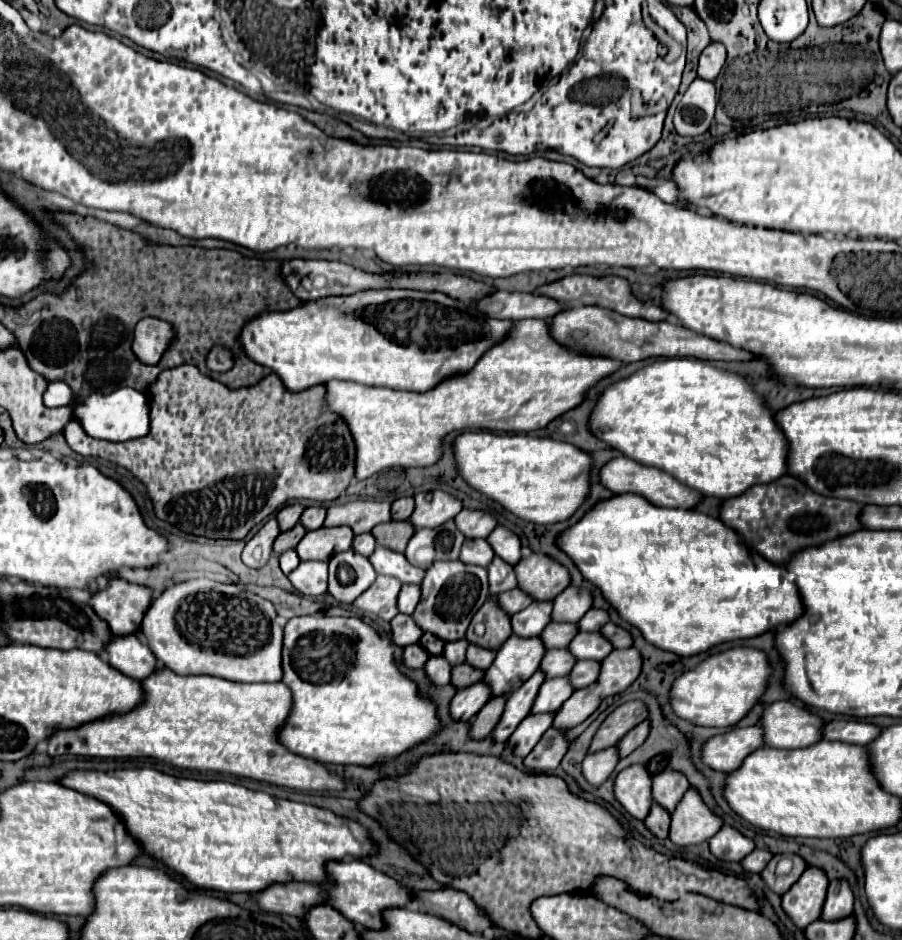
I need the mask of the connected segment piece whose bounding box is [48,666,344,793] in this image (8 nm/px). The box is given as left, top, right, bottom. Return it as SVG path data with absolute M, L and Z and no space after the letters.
M156 666L156 670L140 680L144 690L142 706L132 708L124 714L104 716L102 720L92 720L78 728L58 730L48 738L48 754L74 754L74 756L100 756L100 758L142 758L152 756L156 760L168 762L184 770L212 770L222 774L234 774L242 778L252 778L260 782L270 782L283 788L301 792L332 792L344 788L344 780L330 774L316 760L288 752L278 740L276 730L282 726L290 712L292 694L282 682L266 684L242 684L214 676L180 676L166 666Z

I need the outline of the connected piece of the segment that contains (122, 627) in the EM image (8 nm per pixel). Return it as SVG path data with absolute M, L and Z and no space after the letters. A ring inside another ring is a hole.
M110 578L104 590L92 592L92 610L108 622L110 630L126 636L140 628L144 610L150 604L150 590L120 578Z

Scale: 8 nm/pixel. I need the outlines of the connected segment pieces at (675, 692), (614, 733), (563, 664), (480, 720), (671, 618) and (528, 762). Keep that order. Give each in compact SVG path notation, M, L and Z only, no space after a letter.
M736 646L716 652L702 660L696 668L682 672L670 688L670 706L674 714L698 726L732 726L758 702L766 688L770 666L766 654L756 648Z
M626 702L622 706L618 706L598 728L598 732L594 734L588 752L600 752L604 748L612 748L618 744L618 740L632 730L636 724L644 722L648 716L648 710L642 702Z
M566 648L548 650L544 654L544 660L540 662L540 672L544 672L546 680L548 680L548 676L566 676L574 664L576 664L576 660Z
M500 696L500 698L488 700L484 704L484 708L474 716L474 720L470 724L470 738L472 740L482 740L494 730L494 726L500 720L500 714L504 710L504 702L506 702L506 696Z
M618 494L600 500L580 522L566 528L556 538L556 546L574 562L582 578L602 592L618 616L640 630L646 642L678 656L692 656L714 644L758 636L802 614L798 588L784 568L780 570L780 566L752 552L718 518L696 510L660 508L638 494Z
M548 728L534 750L524 758L524 766L530 772L554 772L568 750L564 732Z

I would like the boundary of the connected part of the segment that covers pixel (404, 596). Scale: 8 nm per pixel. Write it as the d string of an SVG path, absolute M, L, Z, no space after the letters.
M404 584L402 590L400 590L400 596L398 596L398 612L412 614L416 604L418 604L418 600L420 600L420 586Z

